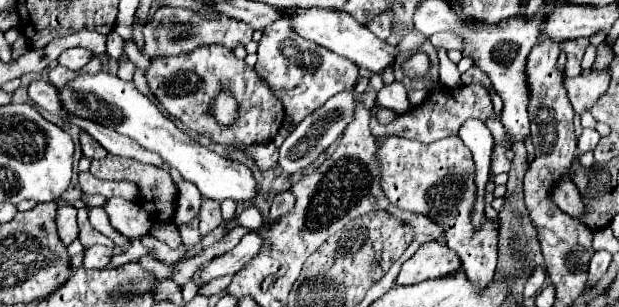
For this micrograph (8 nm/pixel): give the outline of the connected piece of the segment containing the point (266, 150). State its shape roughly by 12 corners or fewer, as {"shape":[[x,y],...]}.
{"shape":[[273,142],[241,146],[261,170],[277,164],[279,152]]}

